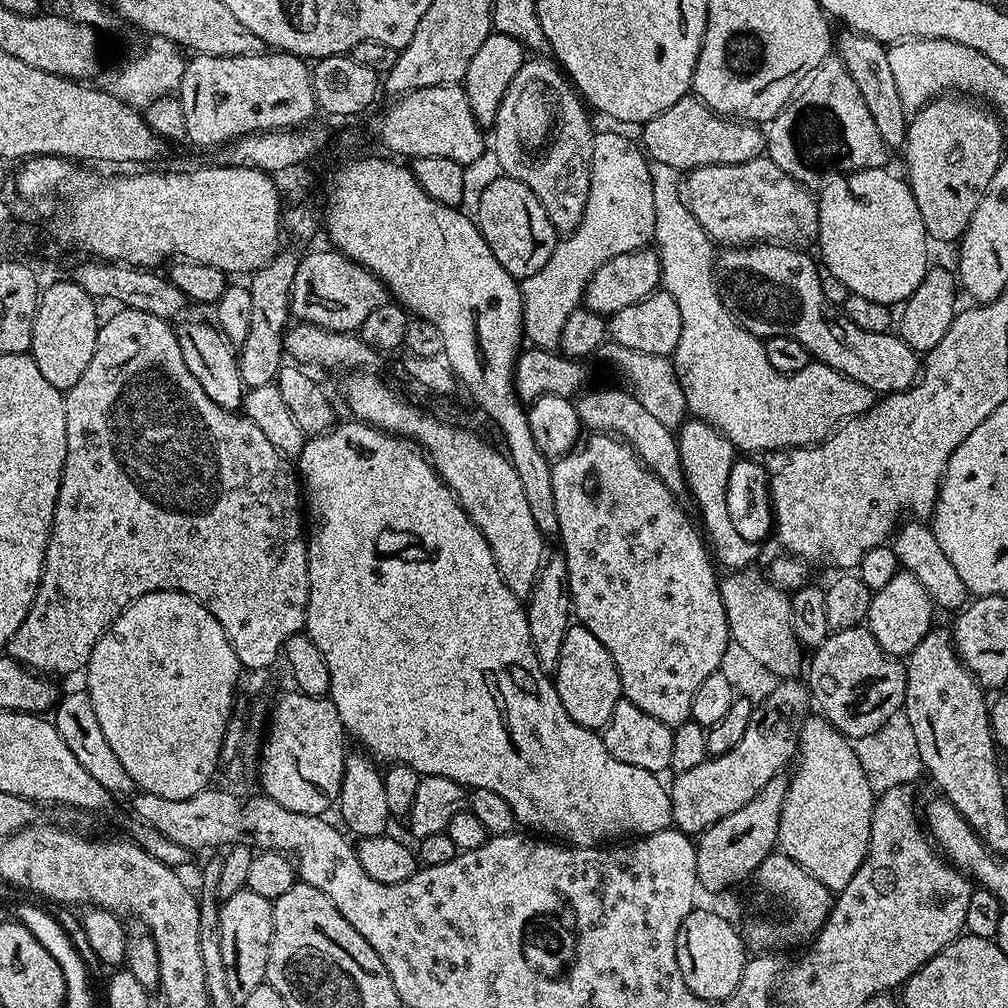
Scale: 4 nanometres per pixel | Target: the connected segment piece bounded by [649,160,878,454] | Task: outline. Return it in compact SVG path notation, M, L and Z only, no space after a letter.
M657 160L649 163L649 172L652 179L650 197L652 235L660 257L662 288L673 296L681 315L681 337L678 338L677 348L670 356L670 361L675 368L675 378L680 381L681 388L688 396L687 411L693 417L711 424L713 428L723 433L741 453L771 454L777 450L802 448L820 443L820 432L800 432L800 428L792 432L792 380L804 380L804 384L808 384L808 392L804 392L804 396L808 396L808 404L816 408L816 412L804 412L804 424L828 424L835 429L851 416L857 416L874 407L878 401L878 393L870 390L870 386L862 386L862 382L854 382L854 378L846 374L840 373L836 376L838 370L825 364L810 362L803 370L794 374L782 374L774 370L774 366L766 359L764 340L744 329L729 314L718 293L712 291L708 266L714 260L714 251L712 252L714 243L699 224L698 218L688 208L688 203L682 195L681 173Z

